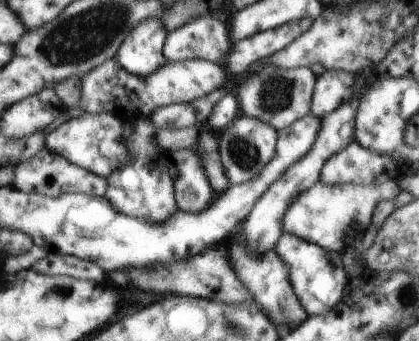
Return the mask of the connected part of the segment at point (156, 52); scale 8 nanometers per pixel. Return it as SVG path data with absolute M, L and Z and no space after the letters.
M161 19L144 20L128 34L115 58L126 71L148 77L169 62L164 53L168 34Z

